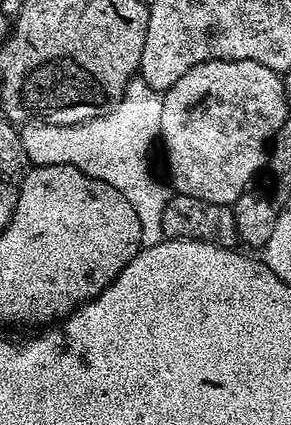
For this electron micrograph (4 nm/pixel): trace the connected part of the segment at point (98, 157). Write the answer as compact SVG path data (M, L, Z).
M134 77L126 85L126 93L110 113L102 117L87 119L81 123L46 123L43 121L25 122L19 128L22 149L26 149L26 157L32 167L45 167L46 165L70 165L86 177L94 177L98 181L106 181L130 205L134 205L134 213L138 213L138 221L142 229L140 238L141 248L153 247L165 239L162 233L162 209L166 209L170 198L170 187L163 178L156 179L152 172L152 146L157 146L160 139L160 126L162 125L162 101L164 100L161 92L155 91L145 79Z

